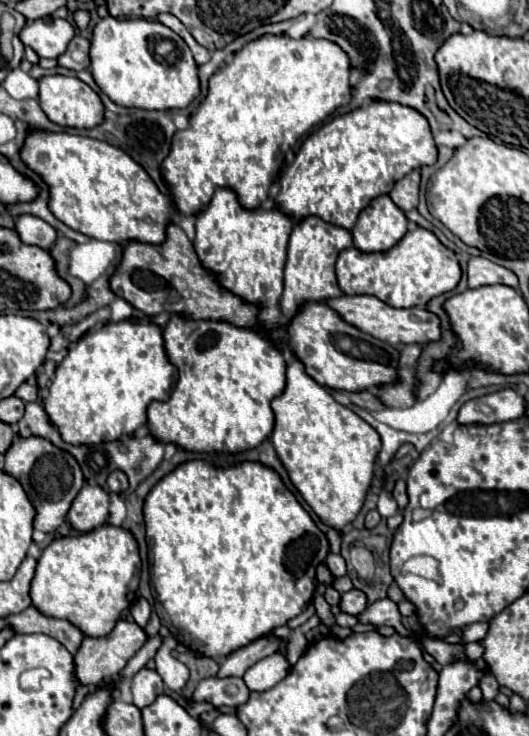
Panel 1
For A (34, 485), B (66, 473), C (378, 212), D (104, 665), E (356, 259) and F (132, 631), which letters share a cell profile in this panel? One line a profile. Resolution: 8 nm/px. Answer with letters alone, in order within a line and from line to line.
A B
C
D F
E

